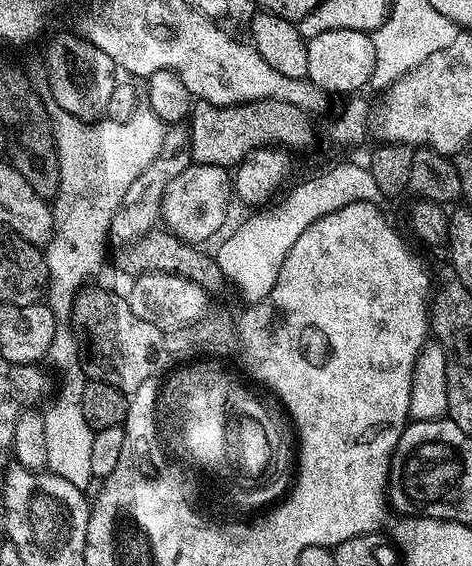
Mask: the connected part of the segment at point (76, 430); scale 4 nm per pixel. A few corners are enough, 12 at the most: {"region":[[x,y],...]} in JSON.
{"region":[[55,326],[62,394],[43,413],[47,471],[87,489],[95,431],[82,415],[82,344]]}

